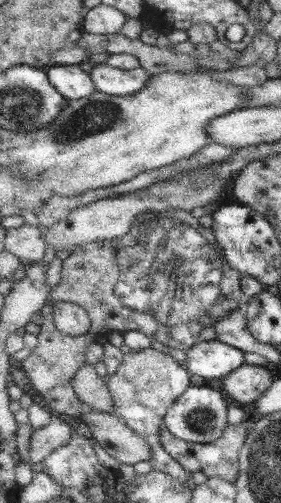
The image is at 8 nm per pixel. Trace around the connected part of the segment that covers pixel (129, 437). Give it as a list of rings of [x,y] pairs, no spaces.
[[[93,409],[92,412],[84,413],[82,419],[91,428],[97,443],[119,462],[139,464],[145,460],[153,461],[151,443],[147,443],[143,435],[114,413]]]

